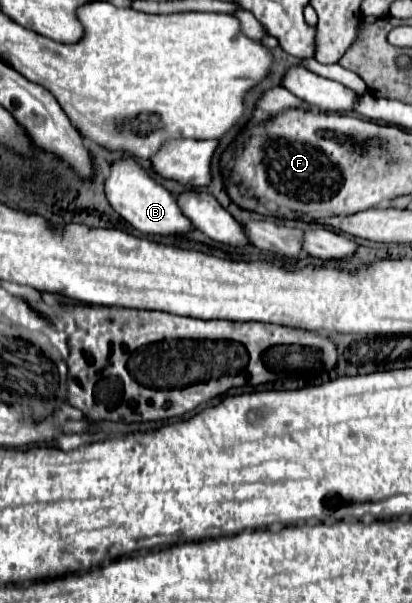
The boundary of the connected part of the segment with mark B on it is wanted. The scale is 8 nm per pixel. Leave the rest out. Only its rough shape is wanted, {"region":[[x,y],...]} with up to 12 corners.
{"region":[[134,158],[104,178],[110,206],[142,234],[192,230]]}

